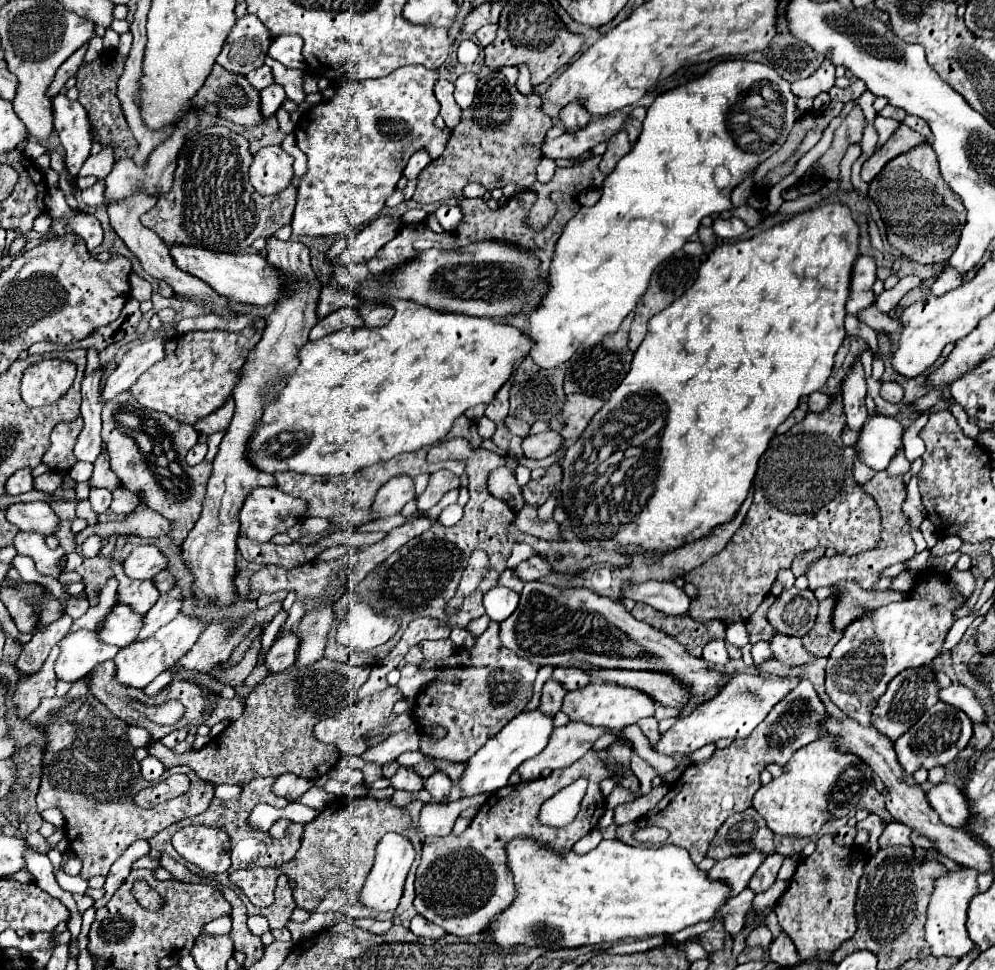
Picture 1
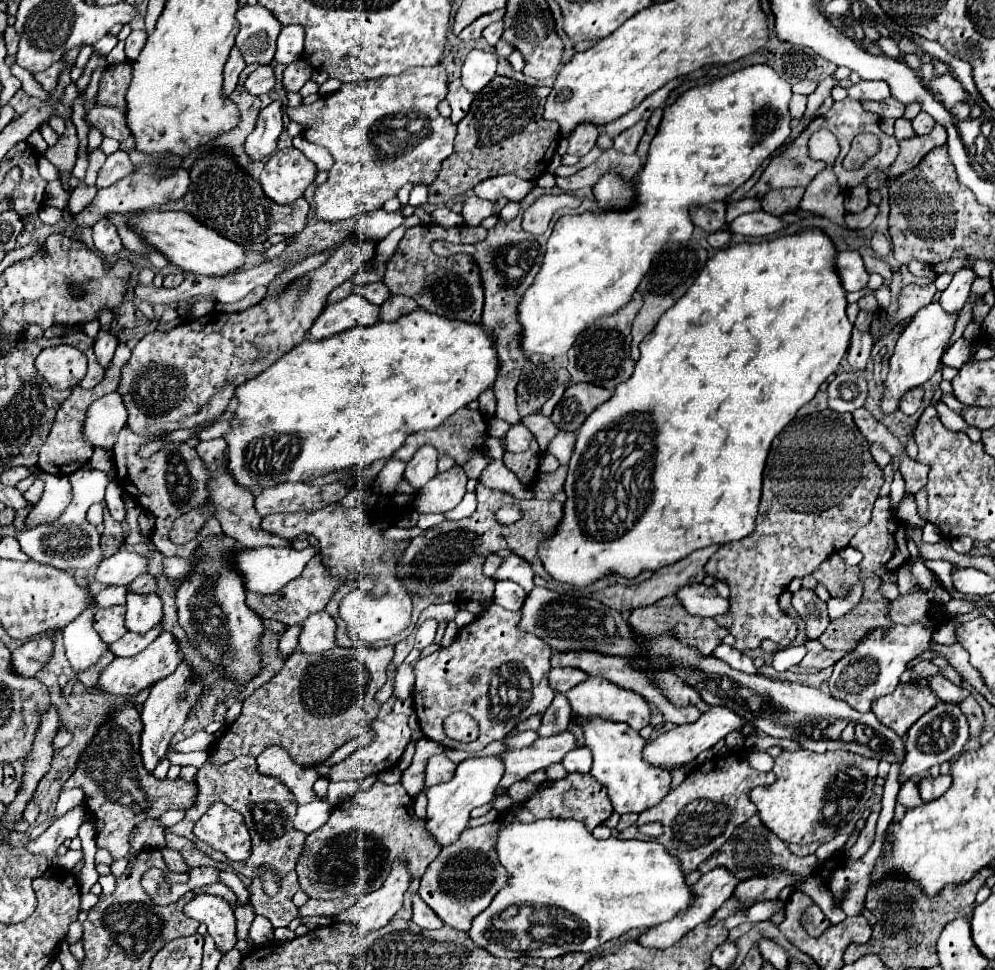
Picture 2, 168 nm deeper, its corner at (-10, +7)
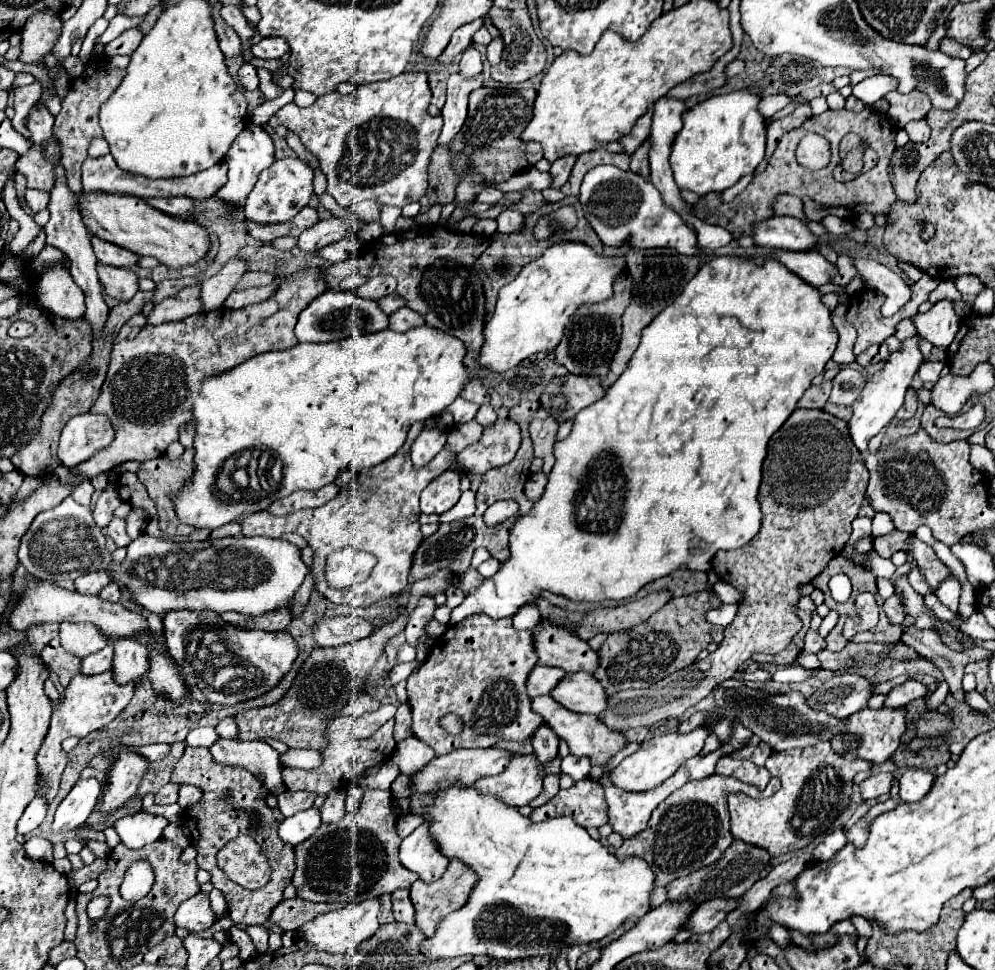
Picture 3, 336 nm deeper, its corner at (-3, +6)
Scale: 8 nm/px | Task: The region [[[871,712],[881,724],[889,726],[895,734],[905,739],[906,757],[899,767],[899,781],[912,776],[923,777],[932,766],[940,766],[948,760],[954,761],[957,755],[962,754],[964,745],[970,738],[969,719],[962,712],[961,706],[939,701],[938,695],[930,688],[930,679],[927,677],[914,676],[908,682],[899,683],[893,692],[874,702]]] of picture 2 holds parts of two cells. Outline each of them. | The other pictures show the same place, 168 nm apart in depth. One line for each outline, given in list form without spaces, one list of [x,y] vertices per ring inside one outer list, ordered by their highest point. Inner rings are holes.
[[[914,676],[875,701],[871,712],[881,724],[889,726],[895,734],[904,738],[908,729],[938,702],[938,695],[930,688],[930,679]]]
[[[939,701],[908,729],[904,737],[906,757],[899,767],[899,781],[912,776],[923,777],[929,773],[932,766],[940,766],[948,760],[954,761],[957,755],[964,751],[964,745],[970,738],[969,729],[969,719],[962,712],[961,706],[953,702]]]

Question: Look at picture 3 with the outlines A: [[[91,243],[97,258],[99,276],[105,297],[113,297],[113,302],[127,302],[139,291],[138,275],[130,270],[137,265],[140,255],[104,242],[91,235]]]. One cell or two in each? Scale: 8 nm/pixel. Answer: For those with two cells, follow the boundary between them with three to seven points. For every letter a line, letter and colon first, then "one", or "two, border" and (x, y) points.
A: two, border (98, 262), (114, 266), (129, 268)

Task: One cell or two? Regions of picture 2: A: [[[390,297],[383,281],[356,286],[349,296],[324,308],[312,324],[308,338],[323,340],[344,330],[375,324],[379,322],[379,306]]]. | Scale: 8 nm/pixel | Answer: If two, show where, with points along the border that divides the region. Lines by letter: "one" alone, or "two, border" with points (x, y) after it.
A: two, border (353, 293), (360, 293), (378, 306)

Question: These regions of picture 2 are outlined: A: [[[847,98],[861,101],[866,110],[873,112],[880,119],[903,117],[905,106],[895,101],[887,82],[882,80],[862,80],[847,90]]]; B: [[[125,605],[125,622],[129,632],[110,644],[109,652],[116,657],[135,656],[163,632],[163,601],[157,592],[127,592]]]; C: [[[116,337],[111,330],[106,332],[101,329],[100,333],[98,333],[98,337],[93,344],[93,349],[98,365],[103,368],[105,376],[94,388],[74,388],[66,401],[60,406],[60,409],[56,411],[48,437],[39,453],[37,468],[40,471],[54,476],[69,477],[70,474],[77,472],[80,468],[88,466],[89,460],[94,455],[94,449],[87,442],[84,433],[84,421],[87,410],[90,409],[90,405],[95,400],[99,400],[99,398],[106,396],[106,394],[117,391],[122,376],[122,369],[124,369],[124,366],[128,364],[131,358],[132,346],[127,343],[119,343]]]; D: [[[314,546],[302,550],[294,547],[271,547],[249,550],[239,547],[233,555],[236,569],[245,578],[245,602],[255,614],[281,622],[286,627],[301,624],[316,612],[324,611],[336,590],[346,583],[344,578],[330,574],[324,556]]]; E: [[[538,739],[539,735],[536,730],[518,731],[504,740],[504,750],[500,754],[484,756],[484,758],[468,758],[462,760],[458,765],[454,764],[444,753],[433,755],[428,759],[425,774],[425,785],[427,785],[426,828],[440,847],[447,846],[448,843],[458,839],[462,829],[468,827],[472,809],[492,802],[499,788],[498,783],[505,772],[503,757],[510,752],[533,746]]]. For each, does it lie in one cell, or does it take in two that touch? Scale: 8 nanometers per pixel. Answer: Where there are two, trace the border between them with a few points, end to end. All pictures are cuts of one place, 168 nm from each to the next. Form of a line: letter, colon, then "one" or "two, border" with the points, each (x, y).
A: two, border (890, 95), (880, 100), (865, 99), (861, 101)
B: two, border (161, 621), (142, 633), (129, 631)
C: two, border (118, 342), (109, 366), (104, 372)
D: two, border (316, 554), (305, 564), (296, 577), (274, 593), (263, 594), (252, 590), (247, 591)
E: two, border (457, 765), (452, 777), (448, 781), (427, 788)

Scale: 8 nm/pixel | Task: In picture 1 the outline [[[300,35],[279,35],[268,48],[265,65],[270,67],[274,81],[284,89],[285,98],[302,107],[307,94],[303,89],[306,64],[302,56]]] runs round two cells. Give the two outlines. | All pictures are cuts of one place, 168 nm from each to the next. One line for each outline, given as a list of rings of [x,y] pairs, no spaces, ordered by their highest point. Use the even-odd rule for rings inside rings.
[[[279,35],[273,38],[267,56],[272,57],[286,68],[306,69],[302,56],[303,40],[300,35]]]
[[[267,56],[265,59],[265,65],[270,67],[276,84],[284,89],[285,98],[292,100],[296,105],[302,107],[307,96],[303,89],[306,71],[286,68],[270,56]]]

